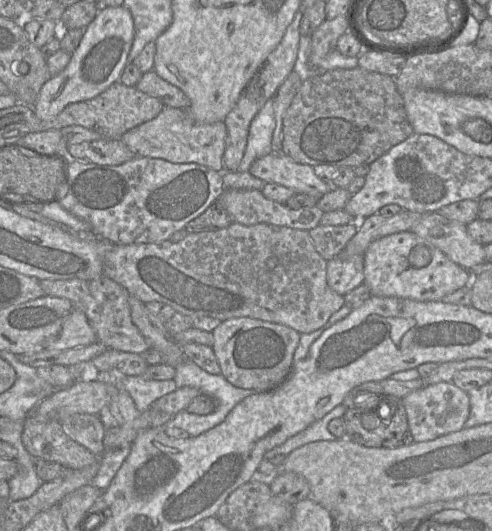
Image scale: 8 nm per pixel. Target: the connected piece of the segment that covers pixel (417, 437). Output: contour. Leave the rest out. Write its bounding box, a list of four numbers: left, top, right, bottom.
[402,382,469,442]

